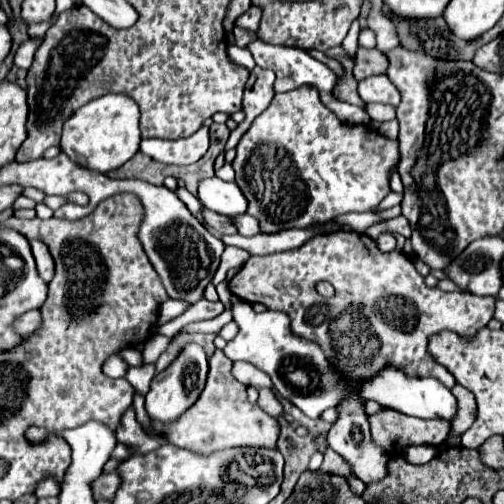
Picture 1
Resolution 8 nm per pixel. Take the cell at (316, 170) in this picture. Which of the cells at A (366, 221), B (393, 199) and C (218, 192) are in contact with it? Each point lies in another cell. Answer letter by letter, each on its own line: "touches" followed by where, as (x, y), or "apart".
A: touches (353, 212)
B: touches (382, 199)
C: touches (243, 195)

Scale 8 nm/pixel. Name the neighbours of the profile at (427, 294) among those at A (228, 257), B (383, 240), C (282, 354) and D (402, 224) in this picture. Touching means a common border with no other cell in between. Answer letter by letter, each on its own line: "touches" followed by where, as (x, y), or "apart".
A: touches (245, 261)
B: touches (383, 251)
C: touches (313, 341)
D: touches (370, 237)

